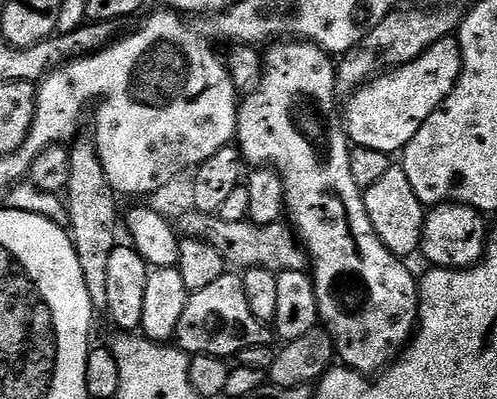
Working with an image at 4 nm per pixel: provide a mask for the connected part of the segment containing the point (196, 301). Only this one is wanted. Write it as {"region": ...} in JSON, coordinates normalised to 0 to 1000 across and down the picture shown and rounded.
{"region":[[[453,679],[439,707],[384,734],[366,792],[356,802],[350,840],[352,870],[376,882],[380,895],[441,892],[469,897],[497,872],[515,872],[531,852],[533,815],[503,787],[503,757],[495,757],[495,717],[487,717],[487,689]]]}

